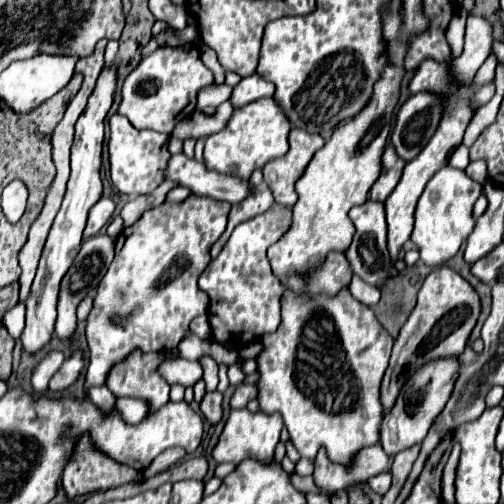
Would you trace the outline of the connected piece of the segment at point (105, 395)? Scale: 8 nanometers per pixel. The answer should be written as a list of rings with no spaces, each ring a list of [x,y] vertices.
[[[106,385],[94,387],[89,392],[91,402],[99,409],[108,412],[115,405],[115,396],[108,390]]]

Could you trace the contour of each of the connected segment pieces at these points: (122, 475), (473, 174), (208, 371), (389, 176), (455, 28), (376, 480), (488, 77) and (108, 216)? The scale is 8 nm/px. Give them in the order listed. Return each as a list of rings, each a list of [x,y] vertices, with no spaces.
[[[84,436],[64,470],[62,486],[66,486],[66,496],[74,498],[96,490],[122,486],[138,478],[138,470],[112,460],[108,454],[100,452],[88,436]]]
[[[470,162],[470,164],[468,164],[468,168],[466,168],[466,174],[468,174],[472,180],[480,182],[480,184],[484,184],[484,182],[488,180],[486,164],[484,164],[484,162]]]
[[[202,356],[198,360],[204,368],[204,382],[206,382],[206,390],[216,390],[218,386],[218,364],[212,356]]]
[[[388,144],[384,148],[384,154],[382,154],[382,172],[380,172],[378,180],[374,182],[374,186],[370,190],[370,198],[384,202],[392,194],[392,190],[396,188],[396,184],[400,182],[404,166],[406,166],[406,160],[402,160],[396,154],[394,146]]]
[[[460,10],[456,20],[452,20],[452,24],[448,26],[448,42],[450,42],[450,48],[452,48],[452,58],[454,60],[460,52],[462,52],[462,44],[464,44],[464,26],[466,26],[466,12]]]
[[[384,472],[384,474],[372,476],[372,480],[368,480],[368,486],[370,486],[376,494],[386,494],[388,488],[390,488],[390,482],[392,482],[390,472]]]
[[[492,52],[492,54],[488,56],[488,60],[486,60],[486,62],[480,66],[480,70],[476,72],[474,82],[472,82],[472,88],[474,88],[474,90],[478,90],[480,86],[490,84],[490,82],[494,80],[494,68],[496,68],[496,54]]]
[[[100,198],[98,204],[90,210],[90,216],[88,216],[88,224],[86,224],[84,236],[86,236],[86,238],[96,236],[96,234],[112,220],[114,210],[116,210],[116,204],[114,204],[110,198]]]

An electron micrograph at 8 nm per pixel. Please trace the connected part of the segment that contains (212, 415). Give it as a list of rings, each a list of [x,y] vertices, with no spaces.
[[[206,392],[202,402],[200,402],[200,412],[204,414],[204,418],[212,424],[216,424],[222,418],[222,394],[216,392]]]

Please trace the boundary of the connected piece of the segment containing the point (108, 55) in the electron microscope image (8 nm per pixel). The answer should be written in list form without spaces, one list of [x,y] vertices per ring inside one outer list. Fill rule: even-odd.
[[[108,41],[104,54],[104,68],[115,67],[115,55],[118,51],[118,47],[118,41]]]

